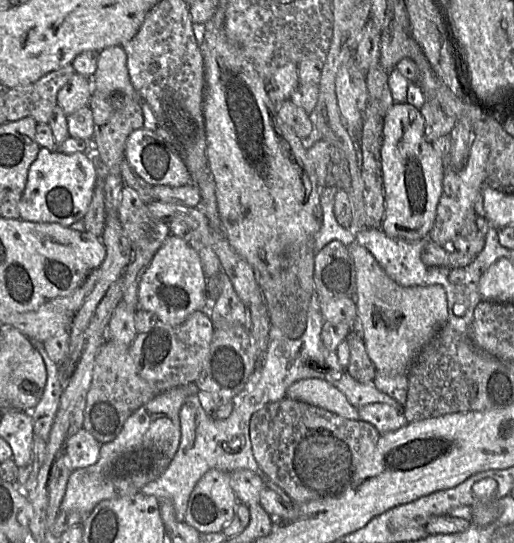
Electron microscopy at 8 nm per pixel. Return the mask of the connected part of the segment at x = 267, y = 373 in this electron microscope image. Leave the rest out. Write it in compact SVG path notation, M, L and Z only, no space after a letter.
M313 300L307 312L306 329L301 337L290 339L276 326L271 325L266 353L260 361L257 375L242 392L233 397L234 407L227 418L221 420L212 418L204 410L196 395L189 396L179 413L181 440L174 458L165 472L146 484L141 491L146 495L153 495L159 500L170 499L176 521L183 522L190 494L207 471L218 469L230 473L238 469L247 469L256 473L264 484L280 496L283 501L291 502L294 505L294 501L286 492L272 482L258 465L253 454L249 425L255 412L268 403L284 398L287 389L298 380L308 378L325 380L340 390L355 407L384 403L403 411L404 406L388 394L379 391L374 382L361 383L355 380L348 373L347 367L339 364L336 353L326 349L322 342L324 322L325 318L321 309Z

